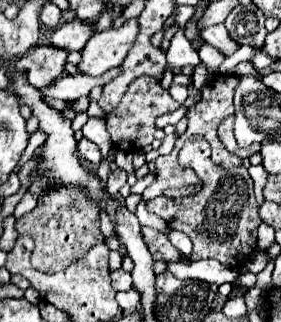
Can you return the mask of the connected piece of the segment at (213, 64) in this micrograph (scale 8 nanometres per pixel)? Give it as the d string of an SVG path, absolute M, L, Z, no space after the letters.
M204 44L204 46L198 50L198 56L200 56L202 64L208 66L208 68L212 68L212 70L218 70L218 66L224 62L224 54L222 54L220 50L208 46L208 44Z

